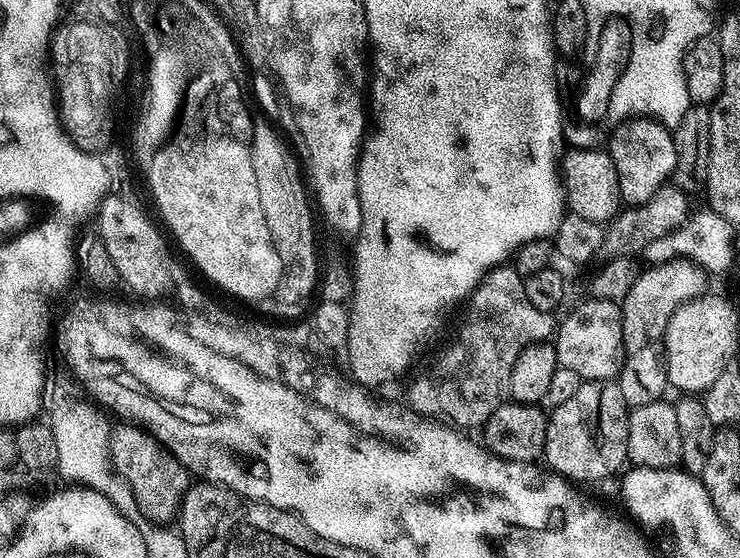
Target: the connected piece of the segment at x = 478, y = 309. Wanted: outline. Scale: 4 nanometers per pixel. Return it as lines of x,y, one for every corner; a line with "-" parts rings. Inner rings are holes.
512,266
492,269
468,297
464,310
456,341
437,358
433,368
413,378
407,403
411,411
421,416
469,430
479,429
498,406
506,403
512,390
510,374
514,374
518,354
526,346
545,343
555,333
558,320
553,313
538,310
526,298
524,276

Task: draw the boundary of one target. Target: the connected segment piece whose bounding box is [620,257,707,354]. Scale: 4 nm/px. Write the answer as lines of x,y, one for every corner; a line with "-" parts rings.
676,257
667,264
653,265
637,277
634,286
621,301
623,314
623,344
632,354
645,346
657,343
668,329
670,318
688,300
703,295
706,291
707,273
699,265
684,257

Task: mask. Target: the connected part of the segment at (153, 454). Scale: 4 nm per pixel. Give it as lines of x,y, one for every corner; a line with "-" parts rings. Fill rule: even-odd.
120,422
117,425
108,440
108,452
112,455
111,467
130,482
134,498
145,517
159,525
175,521
190,483
188,469
143,428
131,422

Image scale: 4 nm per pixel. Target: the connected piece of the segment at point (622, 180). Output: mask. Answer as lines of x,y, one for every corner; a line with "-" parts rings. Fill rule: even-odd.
646,116
629,118
617,123
612,132
612,141
606,144
606,151
618,170
618,190
625,205
635,206
654,198
660,188
669,183
668,175
672,172
672,162
676,159
673,150
672,132
659,120

